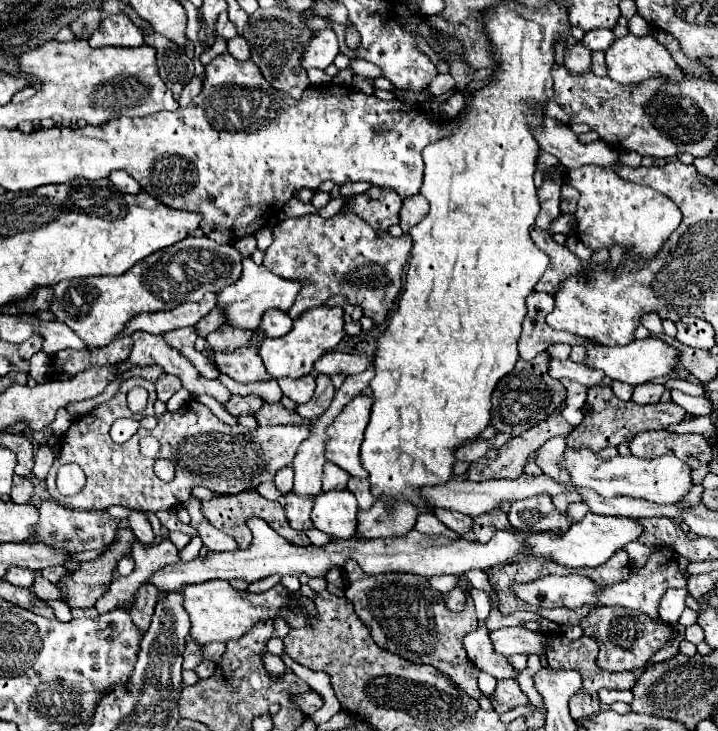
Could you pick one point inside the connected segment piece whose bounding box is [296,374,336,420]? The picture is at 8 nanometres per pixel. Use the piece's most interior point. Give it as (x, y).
(324, 393)

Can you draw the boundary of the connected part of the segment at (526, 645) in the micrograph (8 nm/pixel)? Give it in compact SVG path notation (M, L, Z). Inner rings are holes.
M522 626L516 628L500 628L490 634L492 646L496 654L512 656L512 654L544 654L546 642L540 632L526 630Z

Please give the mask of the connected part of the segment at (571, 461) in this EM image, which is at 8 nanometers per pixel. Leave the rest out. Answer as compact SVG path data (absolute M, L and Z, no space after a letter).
M566 448L560 466L570 472L570 482L578 488L588 488L598 492L604 498L612 496L632 496L644 498L656 504L674 504L682 496L686 496L692 488L690 468L682 464L676 456L656 456L650 460L636 458L636 456L614 456L610 460L598 458L596 452L590 448Z

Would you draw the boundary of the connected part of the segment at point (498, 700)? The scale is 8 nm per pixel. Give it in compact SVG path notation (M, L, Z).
M508 678L508 680L498 680L498 686L496 686L494 694L490 696L490 702L496 712L504 714L516 706L526 706L528 696L520 690L520 686L514 678Z

